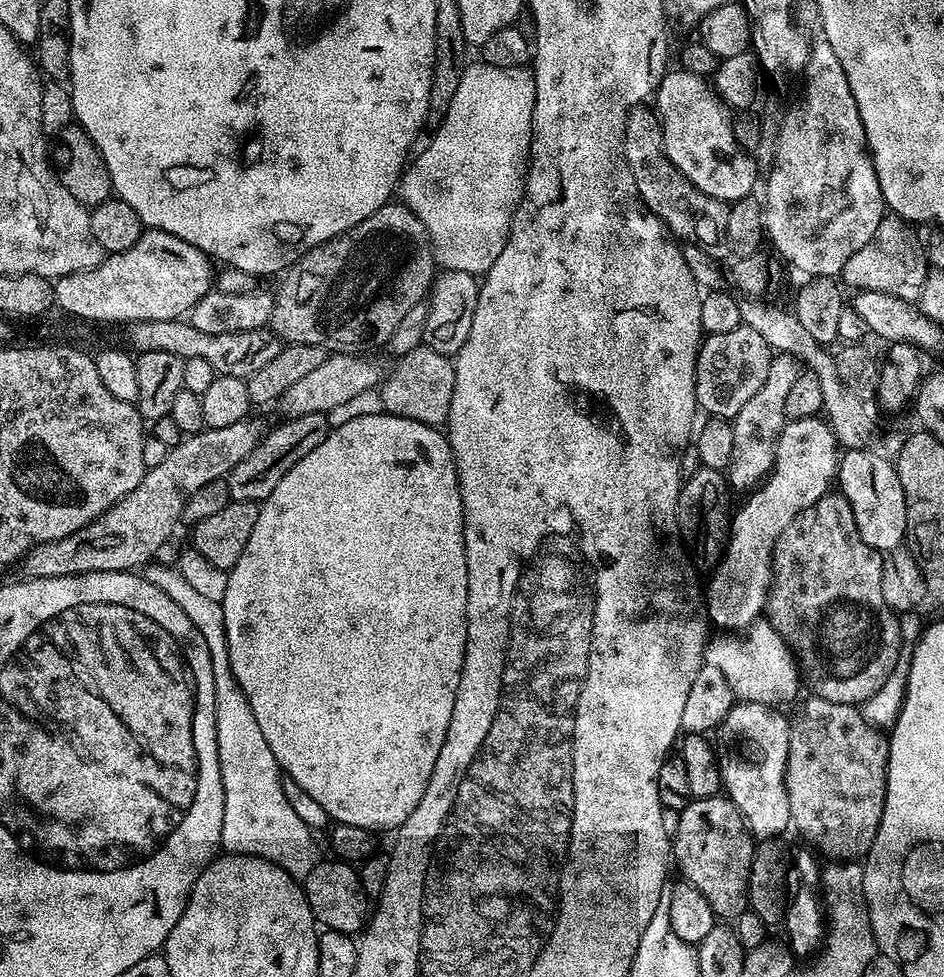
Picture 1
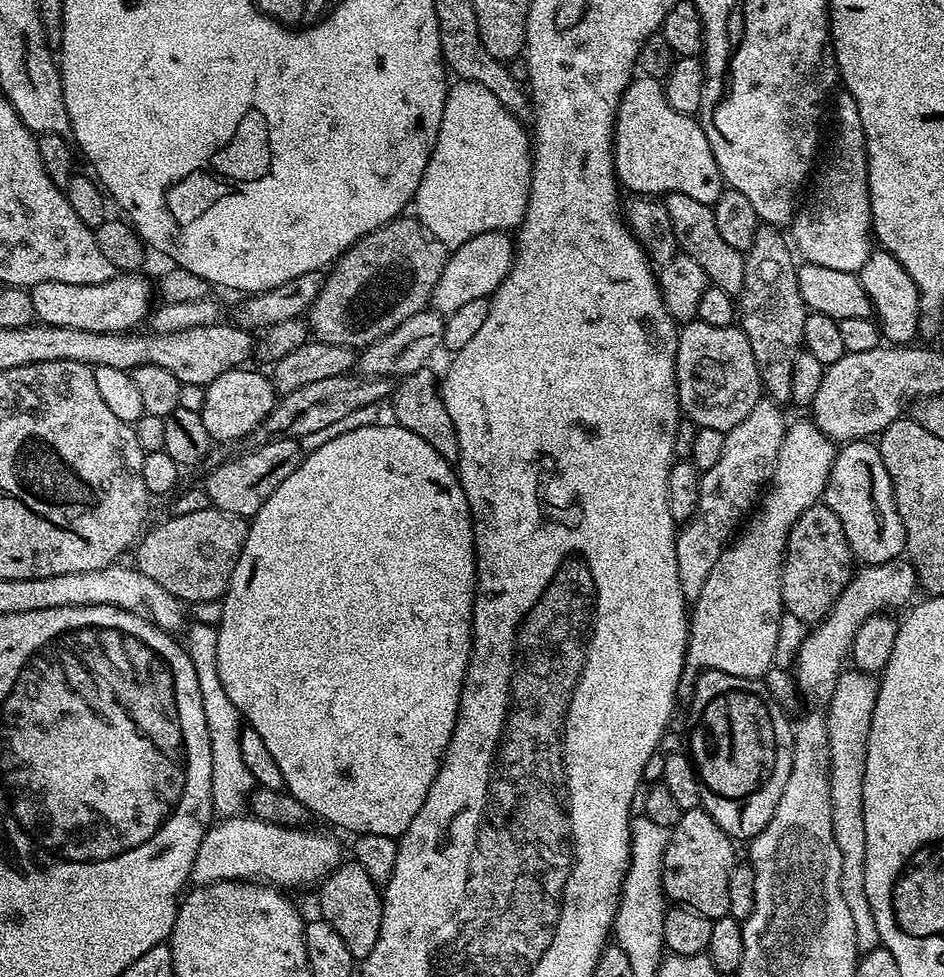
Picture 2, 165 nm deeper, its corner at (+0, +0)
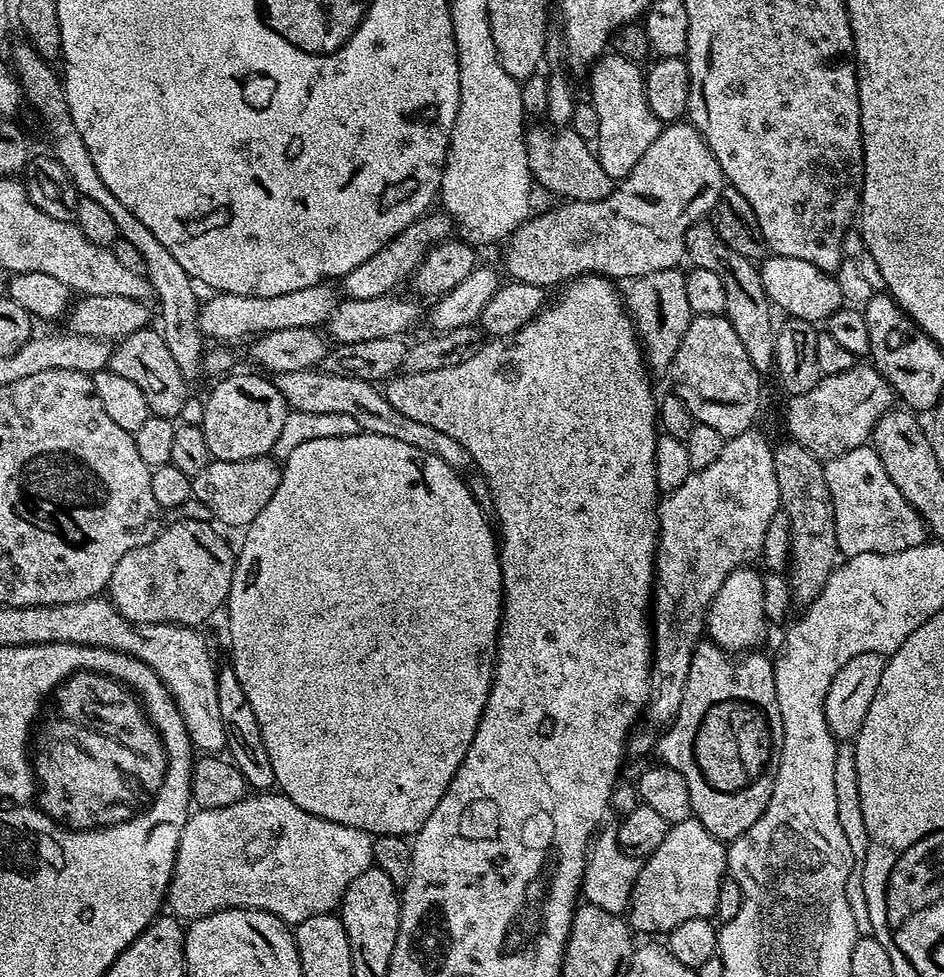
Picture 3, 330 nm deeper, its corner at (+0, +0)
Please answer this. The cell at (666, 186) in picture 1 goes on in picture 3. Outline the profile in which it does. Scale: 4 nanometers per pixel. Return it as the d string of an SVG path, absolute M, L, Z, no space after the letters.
M699 220L694 226L690 226L684 239L684 254L691 267L714 270L714 274L722 278L722 286L726 286L724 316L733 324L739 341L745 346L750 362L757 371L761 374L771 373L776 362L776 333L774 323L772 324L774 308L762 286L757 265L751 260L742 258L742 254L730 250L730 246L722 242L715 223L708 220Z

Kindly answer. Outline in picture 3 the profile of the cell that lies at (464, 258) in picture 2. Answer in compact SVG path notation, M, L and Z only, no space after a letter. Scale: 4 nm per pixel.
M672 122L661 127L658 138L650 142L650 150L638 158L638 166L625 180L613 187L612 193L598 202L569 200L541 216L529 215L507 237L504 248L504 268L509 277L545 290L555 289L577 276L606 276L613 282L631 282L637 276L654 270L674 268L685 259L684 239L690 226L708 220L716 211L726 181L710 146L691 122Z

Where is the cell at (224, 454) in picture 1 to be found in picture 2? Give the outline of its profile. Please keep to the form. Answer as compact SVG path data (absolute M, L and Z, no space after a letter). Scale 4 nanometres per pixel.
M349 374L310 382L310 386L301 386L299 390L285 392L277 399L270 414L252 431L251 443L257 445L267 444L270 440L300 441L306 434L314 434L333 422L346 418L346 414L354 414L354 410L362 410L371 404L379 405L380 400L387 401L393 391L393 381L387 376Z

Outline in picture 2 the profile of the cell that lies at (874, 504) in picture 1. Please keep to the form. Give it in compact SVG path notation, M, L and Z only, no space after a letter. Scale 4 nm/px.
M850 440L837 451L822 500L838 514L838 522L842 522L842 530L846 530L846 542L850 542L857 561L864 560L860 562L865 565L885 564L905 555L902 518L892 493L890 474L875 443Z

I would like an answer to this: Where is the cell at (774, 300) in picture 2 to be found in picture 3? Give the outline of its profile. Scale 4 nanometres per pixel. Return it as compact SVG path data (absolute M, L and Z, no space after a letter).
M791 438L773 447L774 474L778 474L778 494L782 511L788 515L788 539L790 541L790 563L786 569L788 584L792 588L792 599L797 605L807 606L826 586L832 569L841 555L834 526L834 506L830 498L830 486L826 486L824 464Z

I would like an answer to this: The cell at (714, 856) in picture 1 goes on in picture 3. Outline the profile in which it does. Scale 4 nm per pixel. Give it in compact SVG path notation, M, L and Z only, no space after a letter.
M698 819L683 820L669 827L662 846L654 850L640 865L640 873L632 887L626 919L633 933L667 934L674 926L689 918L707 920L715 917L718 890L728 871L725 841L719 840Z

